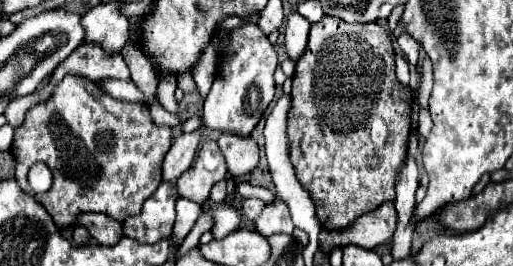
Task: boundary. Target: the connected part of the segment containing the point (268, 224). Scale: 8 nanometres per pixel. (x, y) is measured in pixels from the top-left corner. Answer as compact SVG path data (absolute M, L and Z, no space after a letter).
M275 201L275 203L267 205L265 213L261 213L255 227L263 237L271 237L275 233L291 235L293 229L295 229L295 225L293 225L293 221L289 217L289 209L287 209L287 205L283 201Z

